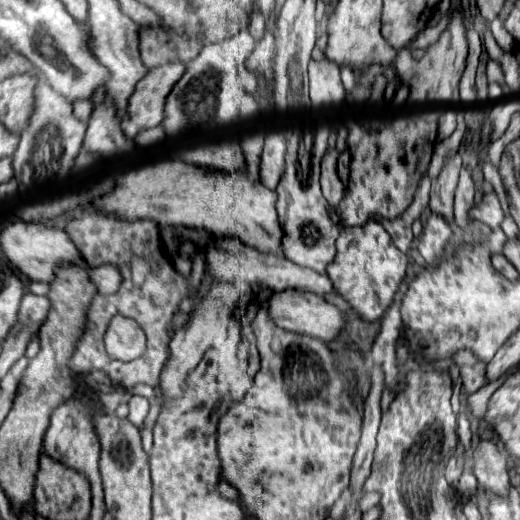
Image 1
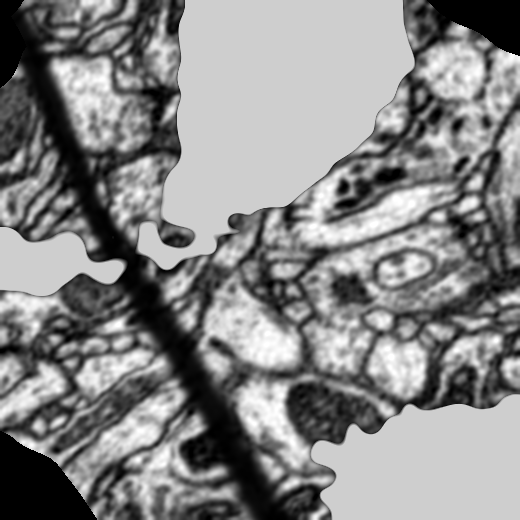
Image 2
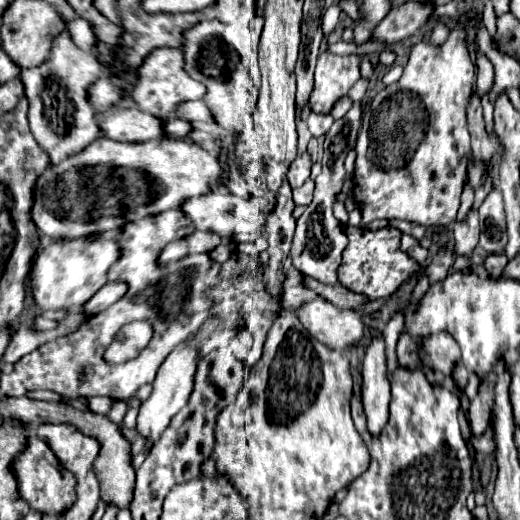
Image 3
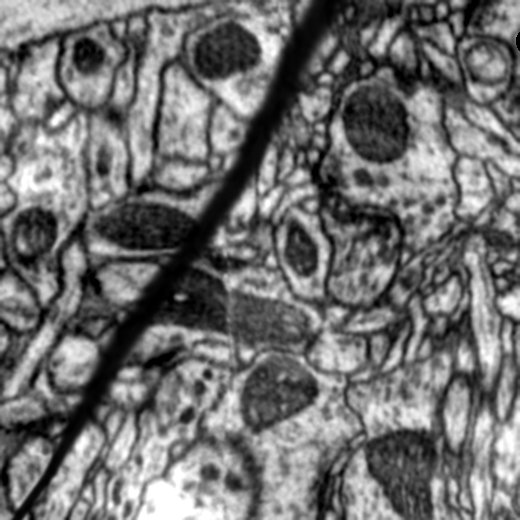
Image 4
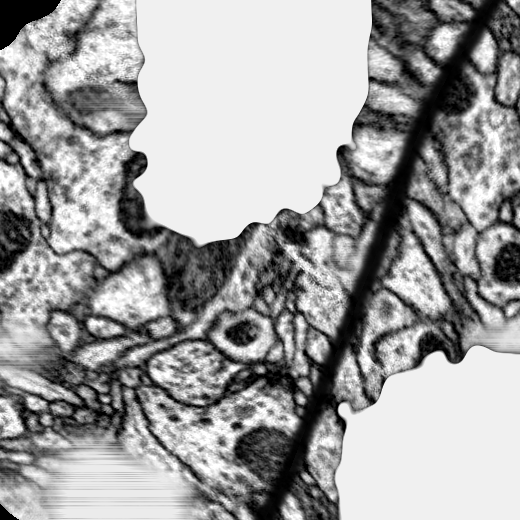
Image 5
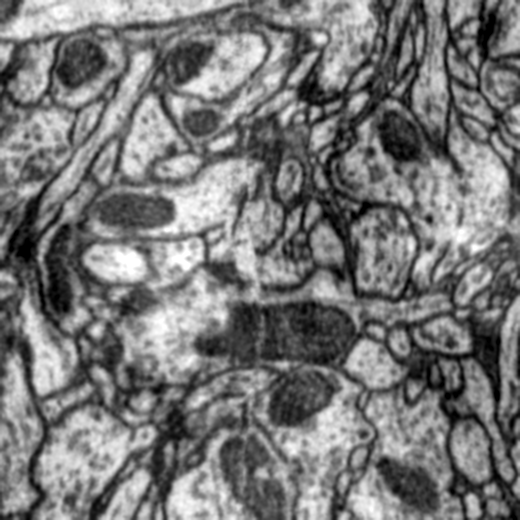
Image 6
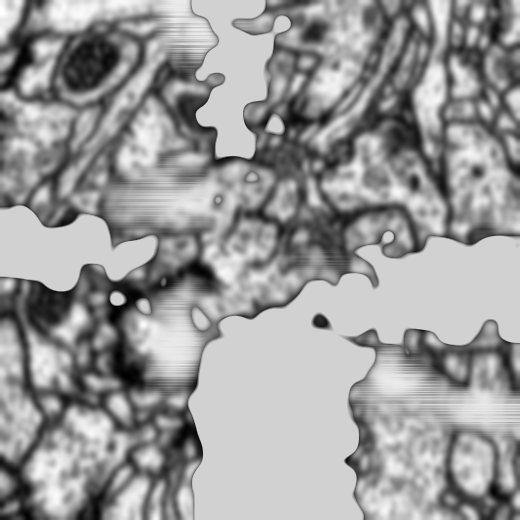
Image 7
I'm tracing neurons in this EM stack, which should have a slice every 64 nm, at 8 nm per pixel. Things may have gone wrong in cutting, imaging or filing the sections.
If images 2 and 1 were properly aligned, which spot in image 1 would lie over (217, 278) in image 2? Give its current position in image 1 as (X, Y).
(258, 232)

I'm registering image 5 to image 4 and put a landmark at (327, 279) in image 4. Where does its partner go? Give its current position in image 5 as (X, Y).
(209, 341)

